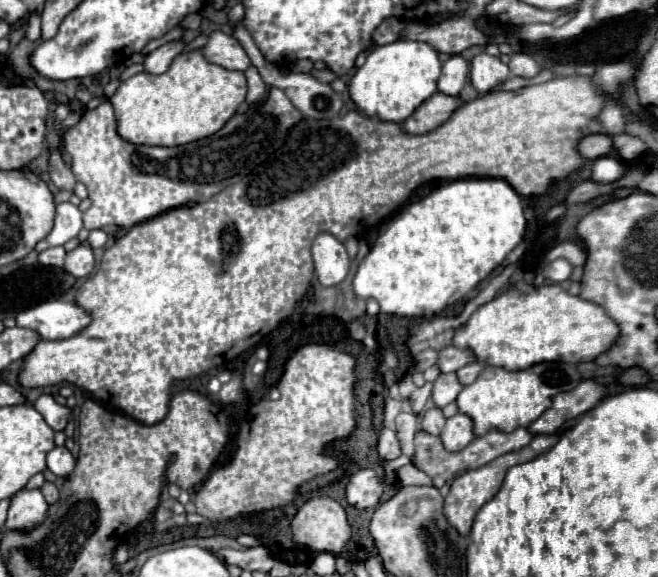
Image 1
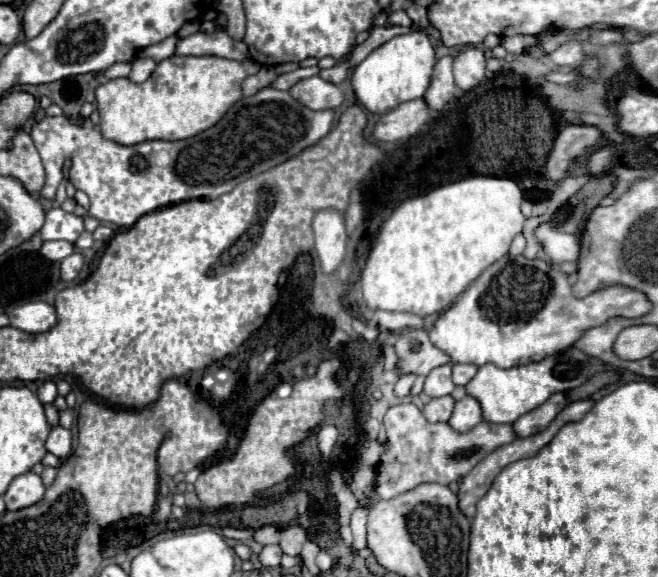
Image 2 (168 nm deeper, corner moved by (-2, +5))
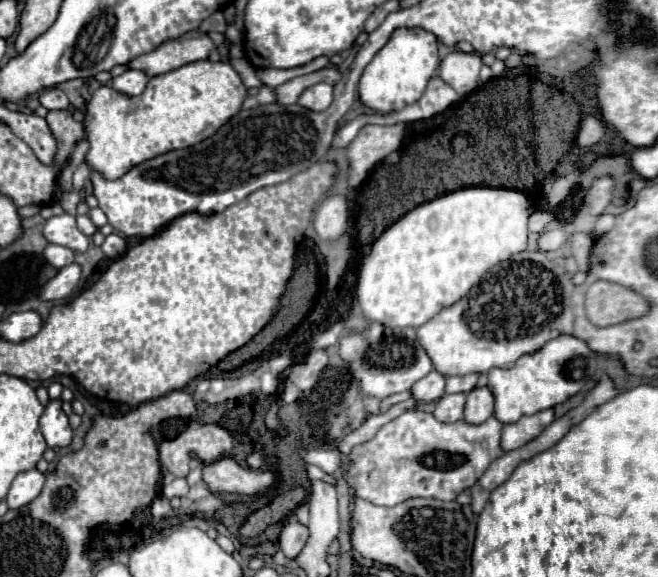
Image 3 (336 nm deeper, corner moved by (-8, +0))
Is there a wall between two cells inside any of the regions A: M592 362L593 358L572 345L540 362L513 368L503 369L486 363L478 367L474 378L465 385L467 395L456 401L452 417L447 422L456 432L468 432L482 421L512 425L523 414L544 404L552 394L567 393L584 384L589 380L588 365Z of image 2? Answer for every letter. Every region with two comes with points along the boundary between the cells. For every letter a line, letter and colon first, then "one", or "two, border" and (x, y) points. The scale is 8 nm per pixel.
A: two, border (467, 395), (471, 395), (479, 403), (483, 420)

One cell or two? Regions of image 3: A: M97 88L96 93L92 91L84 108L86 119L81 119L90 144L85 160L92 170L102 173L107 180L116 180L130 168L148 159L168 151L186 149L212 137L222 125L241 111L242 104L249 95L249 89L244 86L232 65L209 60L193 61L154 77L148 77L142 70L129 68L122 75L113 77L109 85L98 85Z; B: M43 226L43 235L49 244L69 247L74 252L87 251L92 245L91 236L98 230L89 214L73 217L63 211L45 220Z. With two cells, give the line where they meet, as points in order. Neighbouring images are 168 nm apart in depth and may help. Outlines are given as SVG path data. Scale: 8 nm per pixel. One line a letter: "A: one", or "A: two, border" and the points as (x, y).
A: two, border (151, 78), (147, 81), (145, 89), (137, 95), (126, 94), (109, 85)
B: two, border (76, 217), (77, 227), (90, 238)

